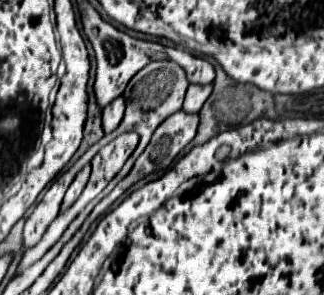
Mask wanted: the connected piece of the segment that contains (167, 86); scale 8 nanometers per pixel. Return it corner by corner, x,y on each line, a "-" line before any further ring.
152,61
142,71
138,71
132,77
132,83
128,83
124,97
126,97
126,115
122,123
112,131
112,135
120,135
124,131
136,131
140,135
140,149
144,149
154,133
154,129
172,113
176,113
182,107
184,95
188,89
186,73
178,67
174,61

